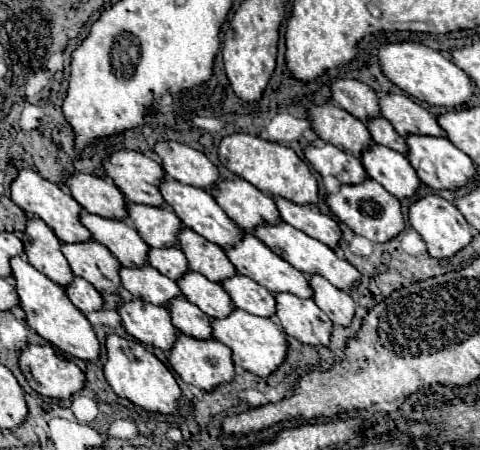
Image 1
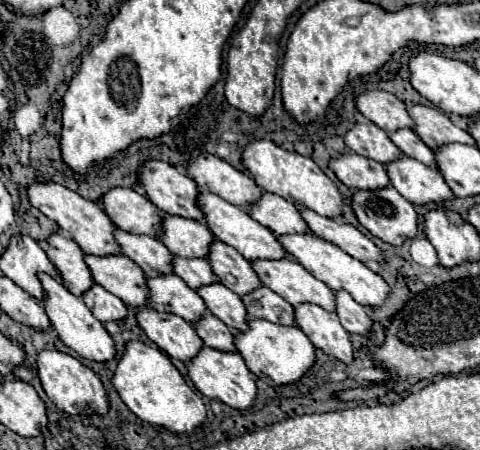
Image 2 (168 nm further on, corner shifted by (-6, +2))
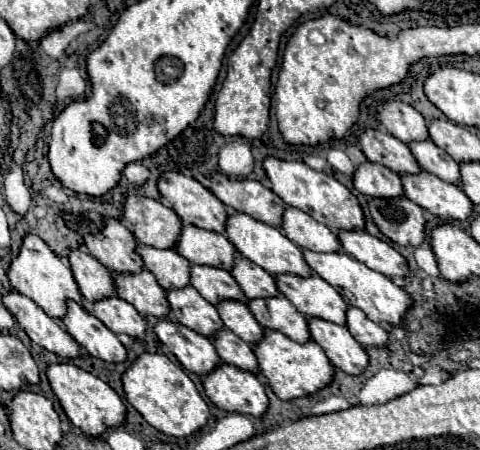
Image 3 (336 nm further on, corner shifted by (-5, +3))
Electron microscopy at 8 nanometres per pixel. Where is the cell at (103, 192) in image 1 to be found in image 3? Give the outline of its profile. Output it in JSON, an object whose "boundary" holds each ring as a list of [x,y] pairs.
{"boundary":[[[129,195],[125,199],[123,219],[131,225],[139,243],[155,249],[175,249],[183,227],[171,207],[141,195]]]}

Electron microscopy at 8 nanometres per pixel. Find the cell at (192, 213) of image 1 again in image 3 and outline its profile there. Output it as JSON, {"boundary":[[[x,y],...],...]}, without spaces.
{"boundary":[[[231,213],[227,219],[227,239],[237,247],[237,251],[247,257],[249,261],[257,263],[271,275],[299,275],[299,277],[311,277],[313,271],[307,265],[303,251],[299,245],[295,245],[291,239],[287,239],[279,229],[265,225],[245,213]]]}

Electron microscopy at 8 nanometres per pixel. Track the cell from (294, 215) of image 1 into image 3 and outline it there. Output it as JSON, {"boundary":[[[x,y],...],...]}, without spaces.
{"boundary":[[[345,231],[339,233],[339,241],[345,247],[345,253],[365,263],[369,269],[383,273],[385,277],[407,277],[409,265],[407,259],[395,251],[389,243],[365,233],[365,231]]]}

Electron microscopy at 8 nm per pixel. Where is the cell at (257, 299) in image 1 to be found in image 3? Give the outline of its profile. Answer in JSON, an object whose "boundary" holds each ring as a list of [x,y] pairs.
{"boundary":[[[285,295],[251,299],[249,309],[263,329],[279,331],[297,343],[307,343],[311,339],[305,315],[301,315]]]}

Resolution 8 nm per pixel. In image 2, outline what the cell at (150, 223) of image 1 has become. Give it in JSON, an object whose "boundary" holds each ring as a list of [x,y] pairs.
{"boundary":[[[164,214],[160,220],[160,242],[174,254],[184,258],[206,258],[214,234],[200,220]]]}

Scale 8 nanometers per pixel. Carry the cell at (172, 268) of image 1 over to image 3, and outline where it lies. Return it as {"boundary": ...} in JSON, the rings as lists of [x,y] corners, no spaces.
{"boundary":[[[193,265],[191,267],[191,285],[201,293],[203,299],[217,305],[227,299],[235,299],[239,303],[247,303],[241,287],[233,279],[233,275],[225,269],[209,267],[209,265]]]}

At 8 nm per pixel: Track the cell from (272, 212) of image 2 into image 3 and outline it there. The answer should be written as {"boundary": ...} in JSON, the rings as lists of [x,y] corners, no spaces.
{"boundary":[[[295,207],[285,209],[281,229],[295,245],[299,245],[303,249],[319,251],[319,253],[341,251],[341,241],[339,241],[337,233],[333,233],[329,227],[317,223],[311,215],[307,215]]]}

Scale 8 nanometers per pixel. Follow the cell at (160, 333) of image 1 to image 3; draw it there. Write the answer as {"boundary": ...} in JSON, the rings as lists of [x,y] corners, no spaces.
{"boundary":[[[161,319],[155,333],[159,341],[179,359],[179,363],[195,375],[207,375],[221,365],[221,357],[217,355],[211,339],[187,329],[185,325]]]}

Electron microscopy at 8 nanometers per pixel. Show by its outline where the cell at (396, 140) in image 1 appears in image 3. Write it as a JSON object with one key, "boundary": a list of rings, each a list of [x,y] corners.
{"boundary":[[[415,141],[415,143],[409,143],[409,149],[425,171],[437,175],[447,183],[459,183],[461,179],[459,163],[453,161],[453,157],[449,157],[433,141],[419,141],[419,143]]]}

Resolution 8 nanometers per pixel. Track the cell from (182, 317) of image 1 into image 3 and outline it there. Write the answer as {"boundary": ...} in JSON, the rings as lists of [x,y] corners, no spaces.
{"boundary":[[[229,329],[219,331],[217,337],[213,339],[213,345],[223,363],[249,371],[249,373],[255,373],[255,375],[259,373],[259,365],[257,365],[257,357],[255,357],[253,349],[241,337],[237,337],[233,331],[229,331]]]}

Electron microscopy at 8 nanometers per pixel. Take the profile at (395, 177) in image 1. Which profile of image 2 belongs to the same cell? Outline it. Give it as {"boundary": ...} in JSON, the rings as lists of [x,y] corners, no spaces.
{"boundary":[[[400,156],[398,160],[388,162],[386,172],[390,176],[390,184],[412,204],[442,202],[454,196],[436,168],[414,158]]]}

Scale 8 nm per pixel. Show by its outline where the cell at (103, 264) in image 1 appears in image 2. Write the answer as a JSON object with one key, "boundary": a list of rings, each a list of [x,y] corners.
{"boundary":[[[84,256],[86,266],[92,272],[96,284],[118,296],[128,306],[144,306],[148,298],[148,286],[144,286],[144,272],[126,256]]]}

